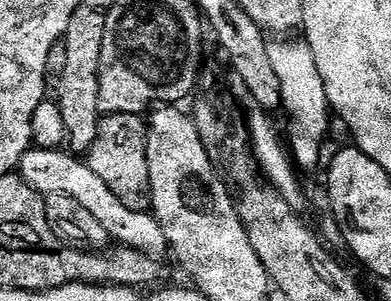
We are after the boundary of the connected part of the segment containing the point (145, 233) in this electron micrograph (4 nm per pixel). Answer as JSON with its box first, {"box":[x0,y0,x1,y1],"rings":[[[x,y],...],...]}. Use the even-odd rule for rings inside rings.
{"box":[17,147,169,258],"rings":[[[34,147],[27,150],[27,153],[20,159],[17,172],[20,177],[44,195],[52,193],[53,195],[69,195],[69,199],[77,199],[81,207],[88,209],[105,227],[108,238],[120,246],[136,249],[150,257],[162,258],[163,252],[168,252],[169,246],[165,239],[165,231],[157,223],[157,219],[150,212],[129,211],[113,191],[109,191],[109,186],[97,176],[97,171],[93,171],[86,160],[72,155],[70,152],[58,149],[36,149]]]}

